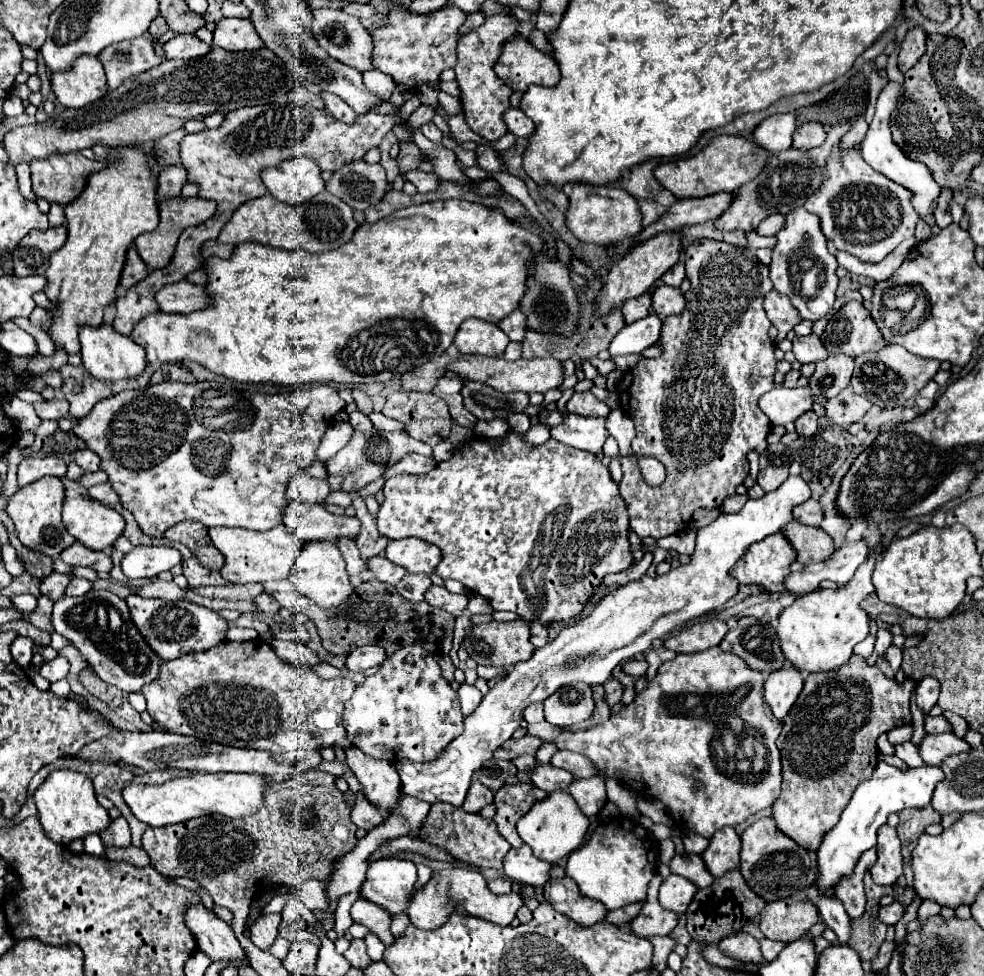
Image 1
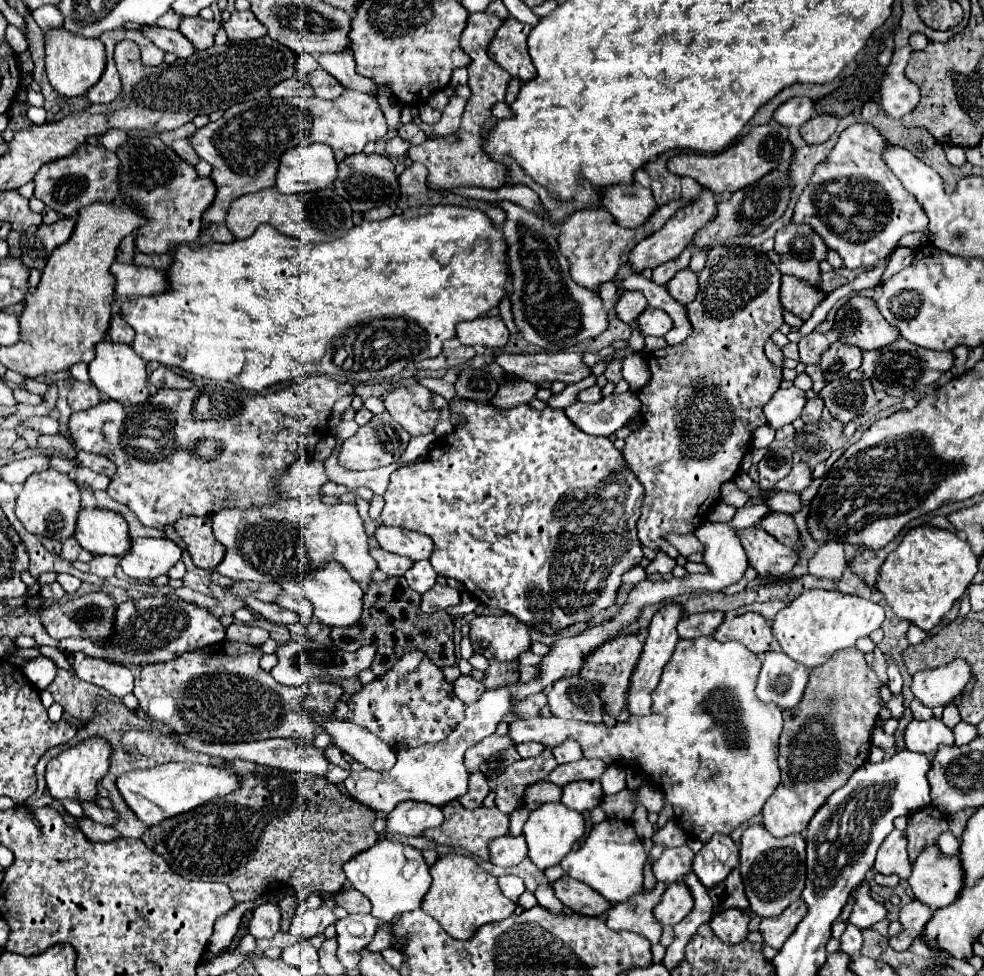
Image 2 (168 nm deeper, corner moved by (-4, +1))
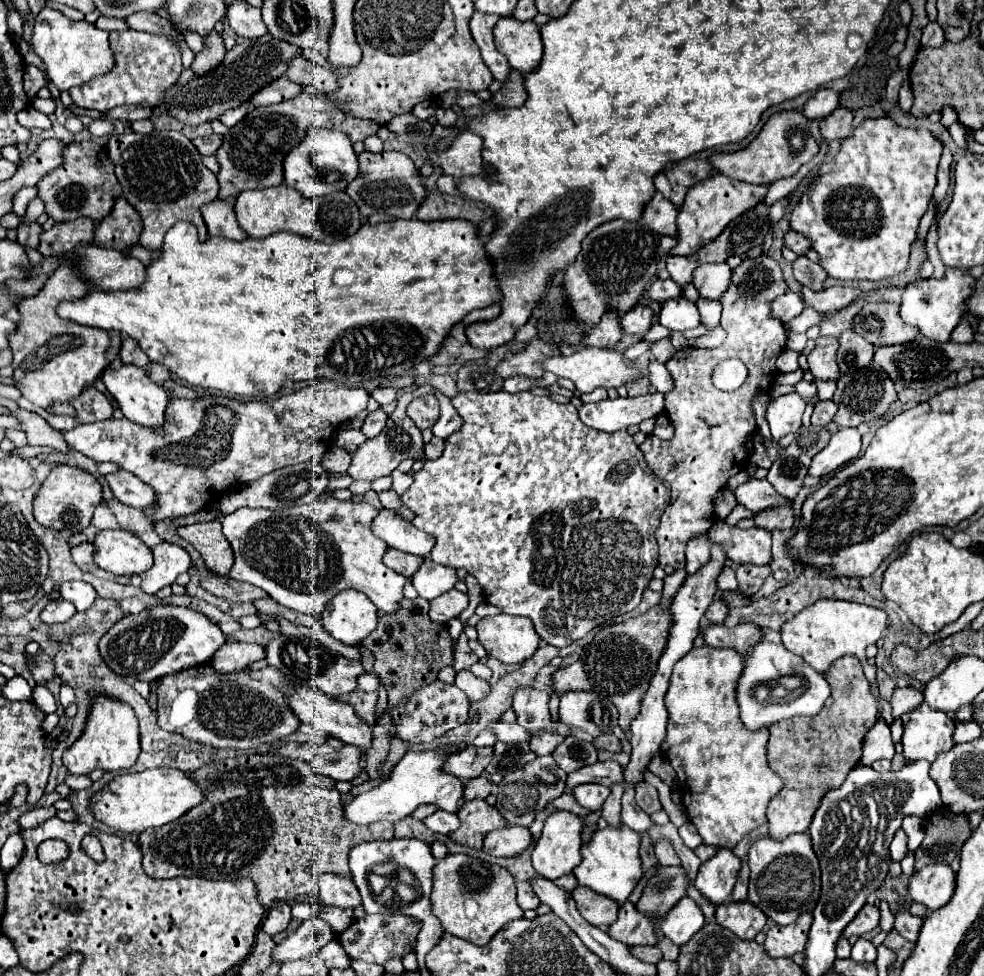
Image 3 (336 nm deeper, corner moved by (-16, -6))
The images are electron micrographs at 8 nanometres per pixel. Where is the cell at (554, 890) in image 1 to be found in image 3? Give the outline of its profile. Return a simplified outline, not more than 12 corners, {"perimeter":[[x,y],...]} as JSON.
{"perimeter":[[578,885],[580,915],[596,927],[612,925],[618,903]]}

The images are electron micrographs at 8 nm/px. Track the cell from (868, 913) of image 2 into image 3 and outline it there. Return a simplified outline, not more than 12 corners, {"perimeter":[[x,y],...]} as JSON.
{"perimeter":[[866,903],[844,929],[844,937],[860,937],[880,925],[878,907]]}

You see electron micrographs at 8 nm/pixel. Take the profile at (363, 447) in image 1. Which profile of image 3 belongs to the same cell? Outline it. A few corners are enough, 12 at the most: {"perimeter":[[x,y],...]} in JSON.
{"perimeter":[[402,393],[382,433],[352,453],[348,475],[374,481],[404,459],[422,455],[422,433],[406,415],[412,397]]}

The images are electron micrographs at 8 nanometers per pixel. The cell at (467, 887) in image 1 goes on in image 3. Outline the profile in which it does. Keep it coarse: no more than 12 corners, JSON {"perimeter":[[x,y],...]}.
{"perimeter":[[464,853],[436,863],[446,933],[486,945],[524,917],[514,877]]}

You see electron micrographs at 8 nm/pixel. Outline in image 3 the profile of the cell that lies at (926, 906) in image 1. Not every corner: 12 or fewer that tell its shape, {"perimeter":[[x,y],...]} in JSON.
{"perimeter":[[898,911],[894,929],[916,943],[924,917]]}

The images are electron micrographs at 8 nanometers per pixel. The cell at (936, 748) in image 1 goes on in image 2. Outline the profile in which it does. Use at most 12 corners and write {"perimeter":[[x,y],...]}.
{"perimeter":[[940,718],[910,720],[908,750],[932,758],[954,734]]}

